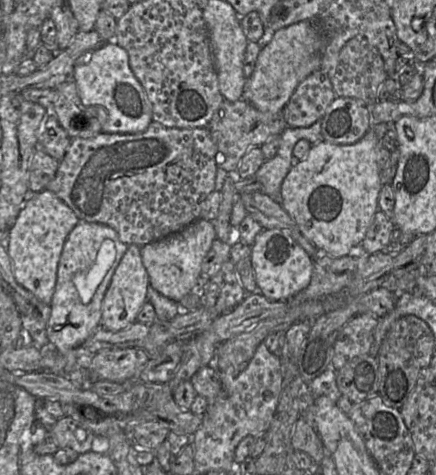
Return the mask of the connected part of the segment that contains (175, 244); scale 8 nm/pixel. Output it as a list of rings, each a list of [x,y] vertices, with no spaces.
[[[199,218],[175,234],[141,246],[141,259],[149,276],[149,285],[161,295],[178,303],[190,293],[201,275],[202,261],[215,238],[212,222]]]

